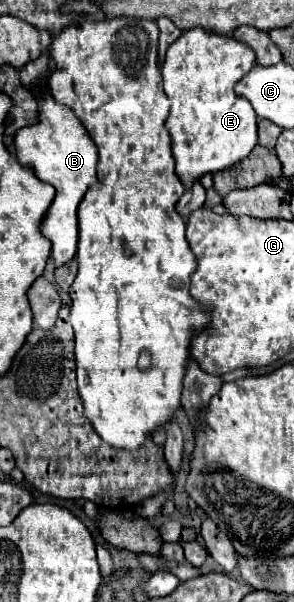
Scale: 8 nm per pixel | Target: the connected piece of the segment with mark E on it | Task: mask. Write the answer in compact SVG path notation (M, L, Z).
M203 29L185 31L169 49L163 63L163 87L171 99L171 111L167 117L167 131L171 135L171 149L177 161L177 175L185 189L191 189L205 173L217 173L243 161L257 145L257 115L251 103L233 91L233 85L251 71L255 65L255 53L249 45L235 41L233 37L207 33Z

